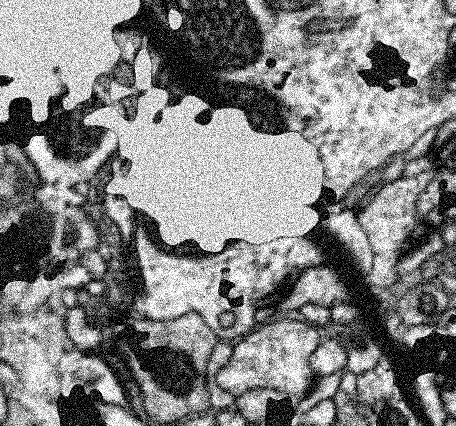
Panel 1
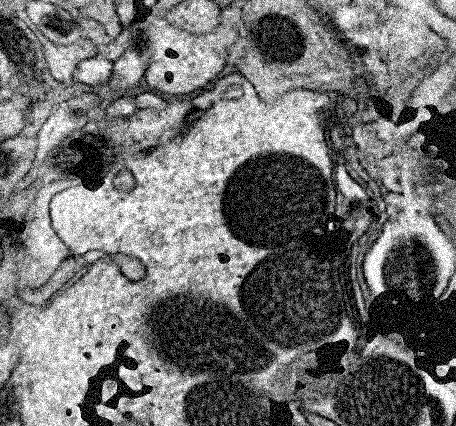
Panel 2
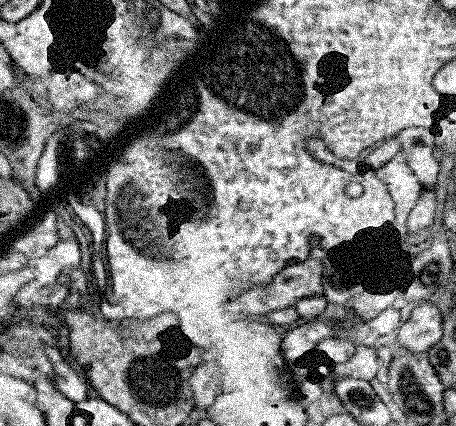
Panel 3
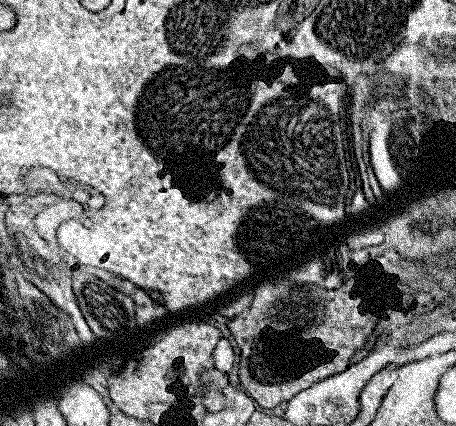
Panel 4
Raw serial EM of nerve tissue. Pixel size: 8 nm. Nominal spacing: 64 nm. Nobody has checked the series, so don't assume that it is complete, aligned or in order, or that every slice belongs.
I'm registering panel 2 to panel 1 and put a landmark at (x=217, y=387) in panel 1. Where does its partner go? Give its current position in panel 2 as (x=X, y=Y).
(x=237, y=23)

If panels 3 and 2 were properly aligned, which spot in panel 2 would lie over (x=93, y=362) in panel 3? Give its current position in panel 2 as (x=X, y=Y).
(x=336, y=48)

